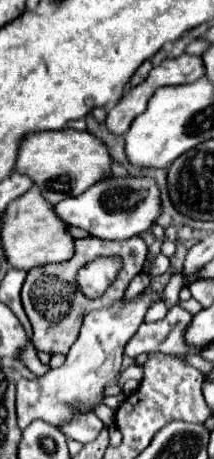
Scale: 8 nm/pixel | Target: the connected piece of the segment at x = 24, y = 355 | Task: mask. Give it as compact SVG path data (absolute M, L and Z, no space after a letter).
M29 340L29 344L25 346L25 348L21 348L21 362L33 372L33 374L37 374L37 376L41 376L41 374L45 374L49 369L49 365L44 365L39 362L39 358L37 358L37 350L35 350L35 346L31 344L31 340Z

